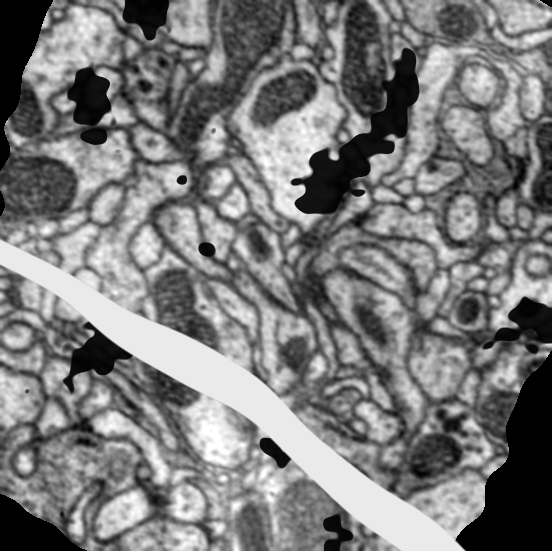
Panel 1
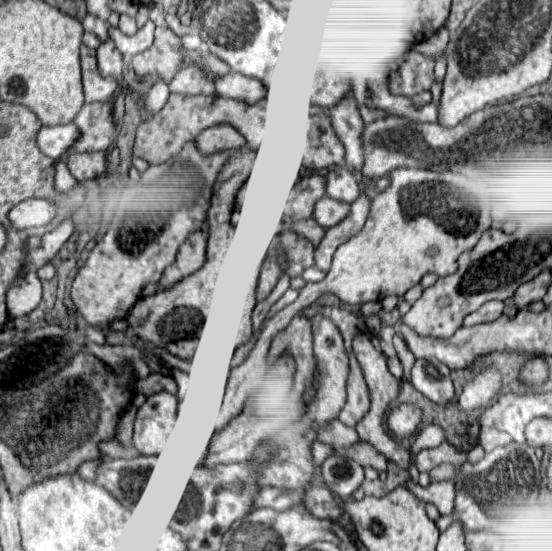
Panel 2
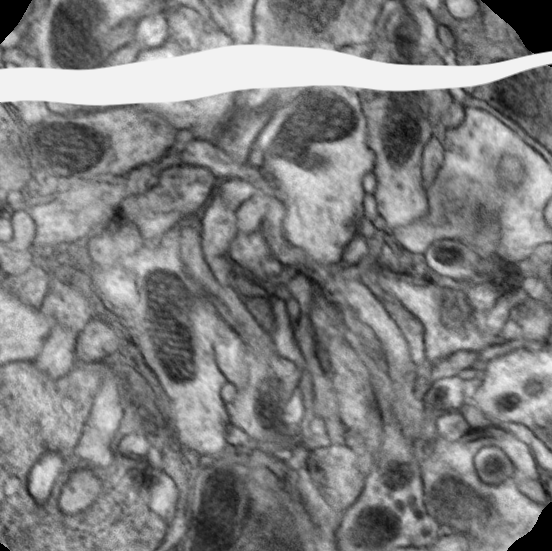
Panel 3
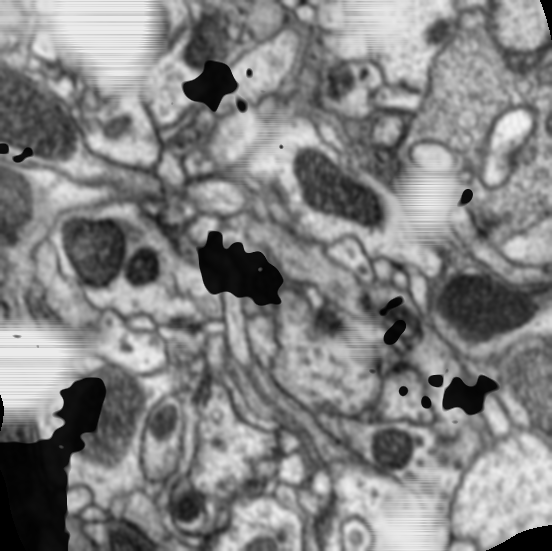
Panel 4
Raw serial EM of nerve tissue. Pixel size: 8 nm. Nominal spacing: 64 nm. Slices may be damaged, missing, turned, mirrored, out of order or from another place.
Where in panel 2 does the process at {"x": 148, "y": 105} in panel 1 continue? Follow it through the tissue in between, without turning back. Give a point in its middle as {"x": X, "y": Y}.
{"x": 411, "y": 74}

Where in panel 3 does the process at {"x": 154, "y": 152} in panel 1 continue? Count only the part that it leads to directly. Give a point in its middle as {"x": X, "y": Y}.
{"x": 203, "y": 153}

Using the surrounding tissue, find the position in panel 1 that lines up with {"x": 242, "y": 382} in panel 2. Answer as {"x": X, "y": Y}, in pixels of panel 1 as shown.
{"x": 352, "y": 354}

